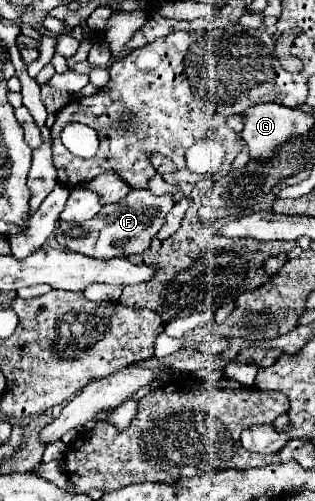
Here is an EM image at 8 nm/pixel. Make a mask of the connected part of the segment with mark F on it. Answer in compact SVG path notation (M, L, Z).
M130 189L130 193L122 201L104 205L96 217L80 225L72 221L70 223L60 221L56 229L56 239L60 245L96 259L128 257L134 253L142 253L150 247L150 241L164 225L164 219L172 207L174 207L174 197L156 197L148 189Z

